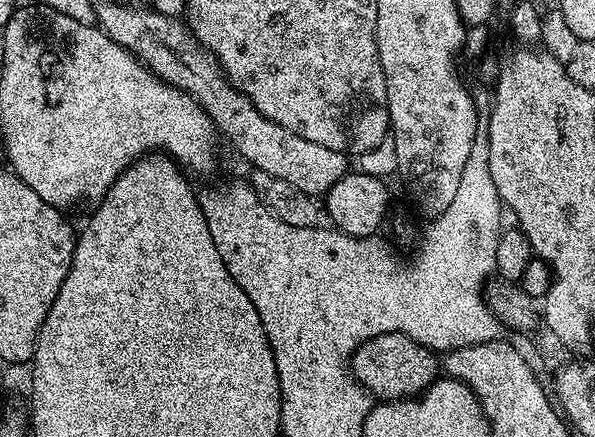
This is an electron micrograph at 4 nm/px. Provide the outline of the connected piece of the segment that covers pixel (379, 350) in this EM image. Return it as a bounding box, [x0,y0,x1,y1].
[350,332,438,402]

